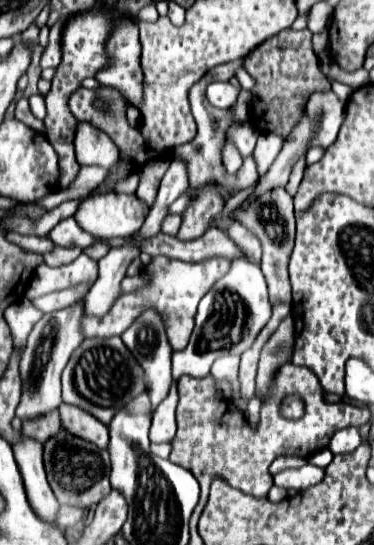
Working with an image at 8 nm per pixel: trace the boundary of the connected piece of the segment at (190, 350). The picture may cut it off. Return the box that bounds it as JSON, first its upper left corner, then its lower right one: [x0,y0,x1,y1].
[173,262,271,380]

